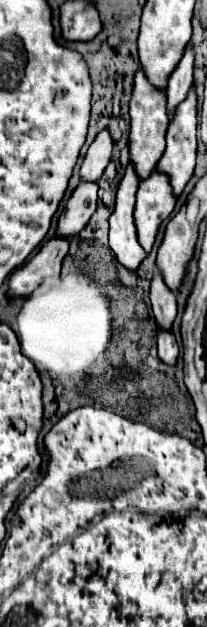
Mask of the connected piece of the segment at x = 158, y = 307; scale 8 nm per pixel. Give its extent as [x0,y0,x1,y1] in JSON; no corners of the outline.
[150,271,176,329]

